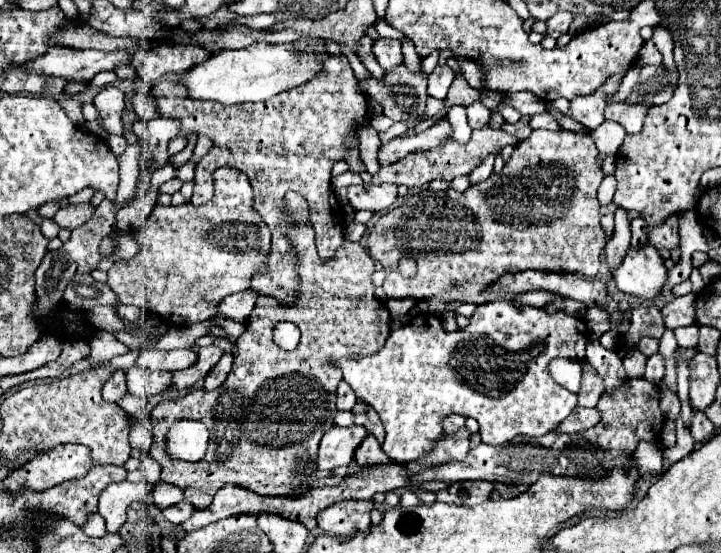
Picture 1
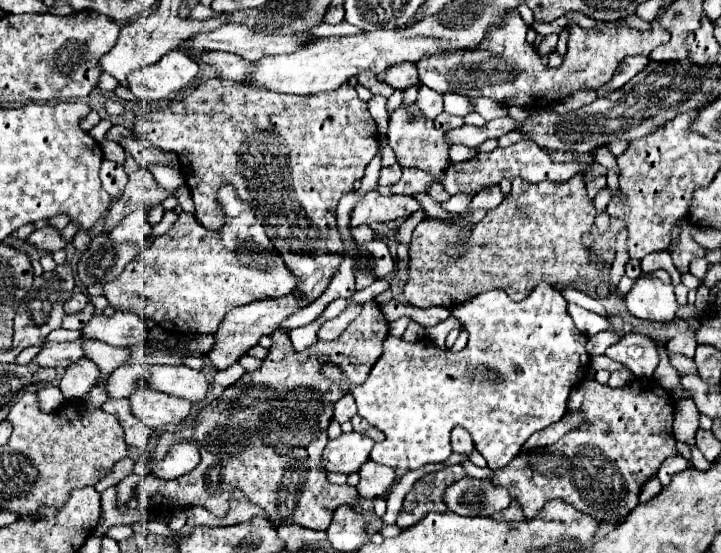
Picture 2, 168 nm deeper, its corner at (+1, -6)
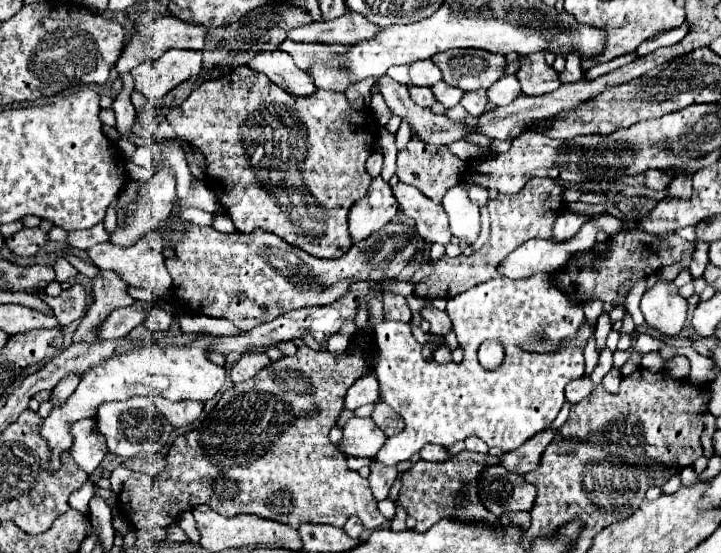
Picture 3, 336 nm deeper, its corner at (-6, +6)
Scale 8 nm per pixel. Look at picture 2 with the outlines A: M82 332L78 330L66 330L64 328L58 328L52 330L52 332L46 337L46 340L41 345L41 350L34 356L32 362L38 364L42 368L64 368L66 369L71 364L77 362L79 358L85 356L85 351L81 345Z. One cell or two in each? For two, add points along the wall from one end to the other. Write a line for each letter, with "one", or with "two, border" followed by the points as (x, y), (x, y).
A: two, border (81, 339), (77, 338), (73, 341), (63, 342), (45, 341)

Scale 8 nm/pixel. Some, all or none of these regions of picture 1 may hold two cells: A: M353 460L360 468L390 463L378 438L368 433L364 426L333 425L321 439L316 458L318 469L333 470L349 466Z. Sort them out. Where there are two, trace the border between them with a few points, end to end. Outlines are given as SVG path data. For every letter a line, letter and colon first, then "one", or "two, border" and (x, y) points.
A: two, border (368, 433), (355, 450), (354, 459)

